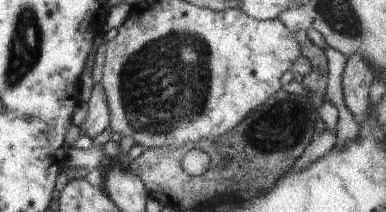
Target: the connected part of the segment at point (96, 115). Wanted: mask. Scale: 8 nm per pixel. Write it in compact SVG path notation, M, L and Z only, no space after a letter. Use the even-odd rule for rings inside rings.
M102 81L94 86L90 101L86 104L88 112L84 114L84 120L80 126L81 133L93 140L97 135L109 128L109 100Z

